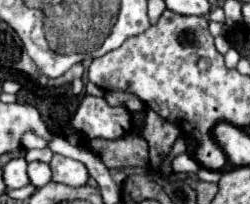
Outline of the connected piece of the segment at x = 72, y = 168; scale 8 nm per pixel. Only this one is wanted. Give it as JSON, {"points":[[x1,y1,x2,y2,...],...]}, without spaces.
{"points":[[54,154,52,162,50,162,50,168,52,168,52,180,54,182,60,182,60,184,66,184,66,186,86,186,90,174,86,170,86,166,78,160,72,160,72,158,64,158,60,154]]}

